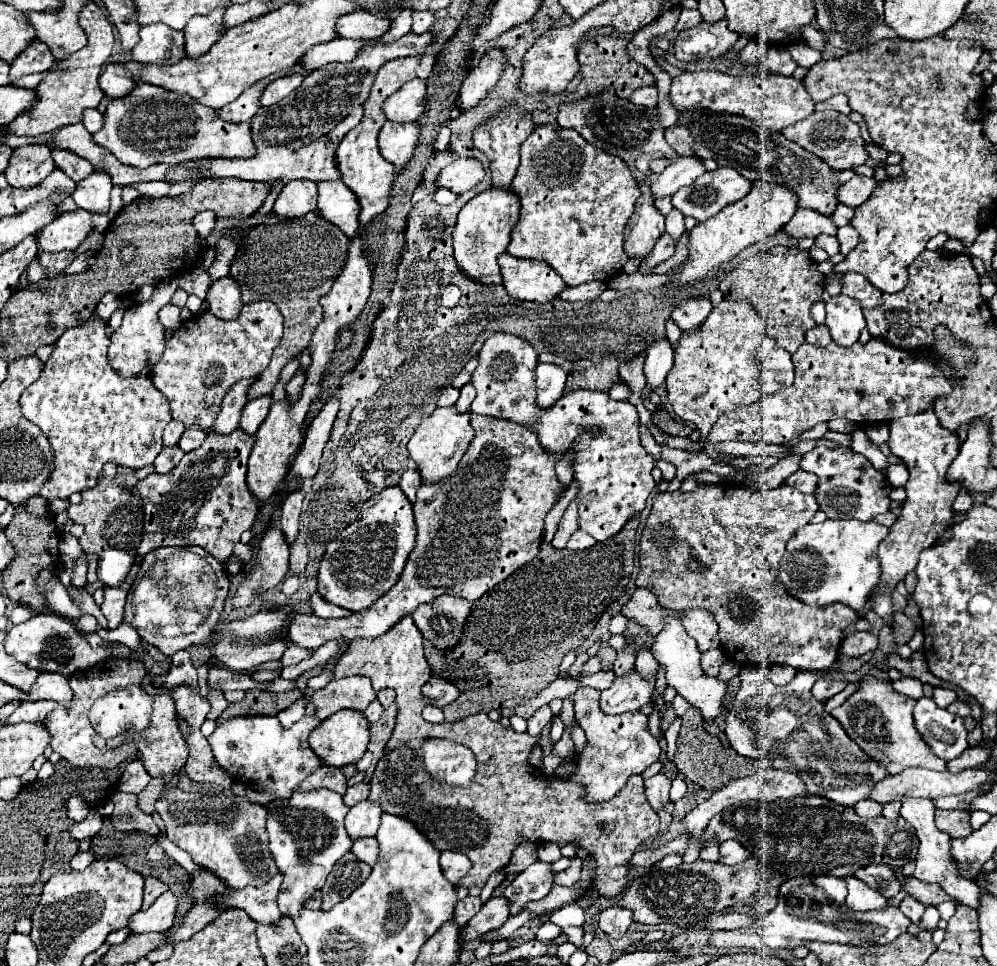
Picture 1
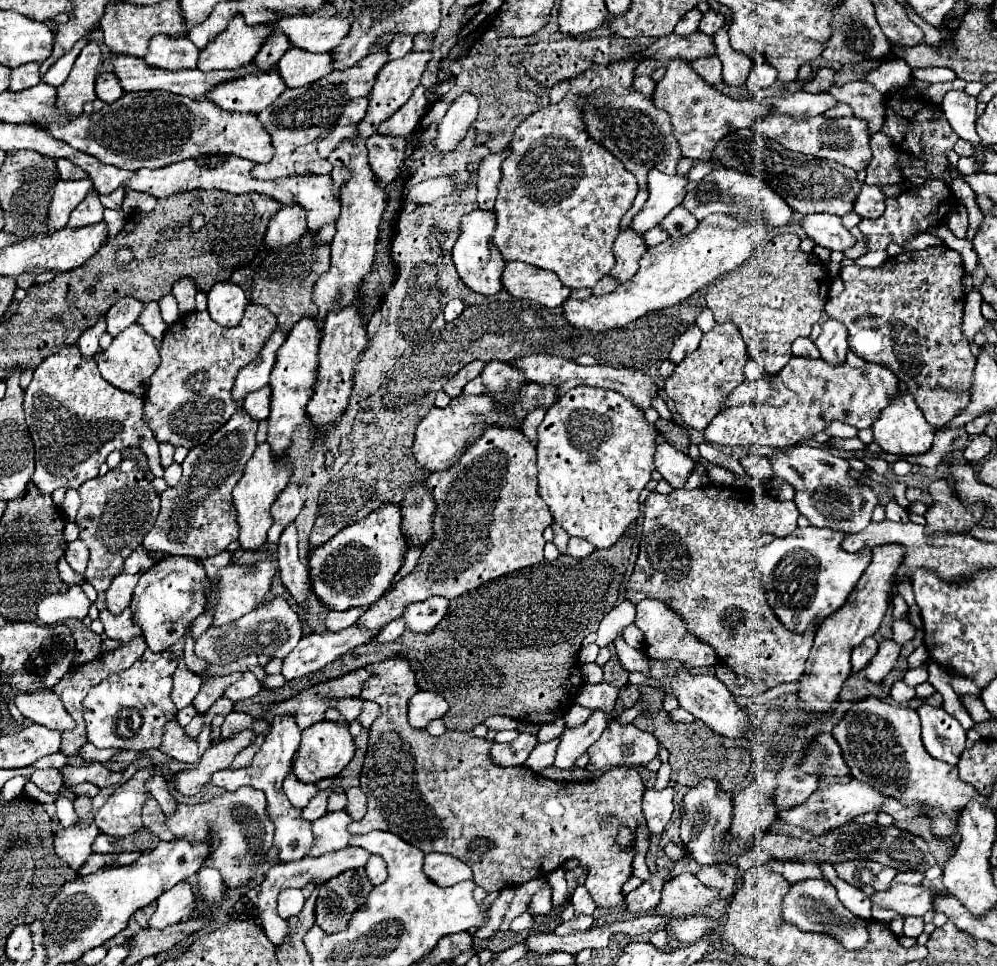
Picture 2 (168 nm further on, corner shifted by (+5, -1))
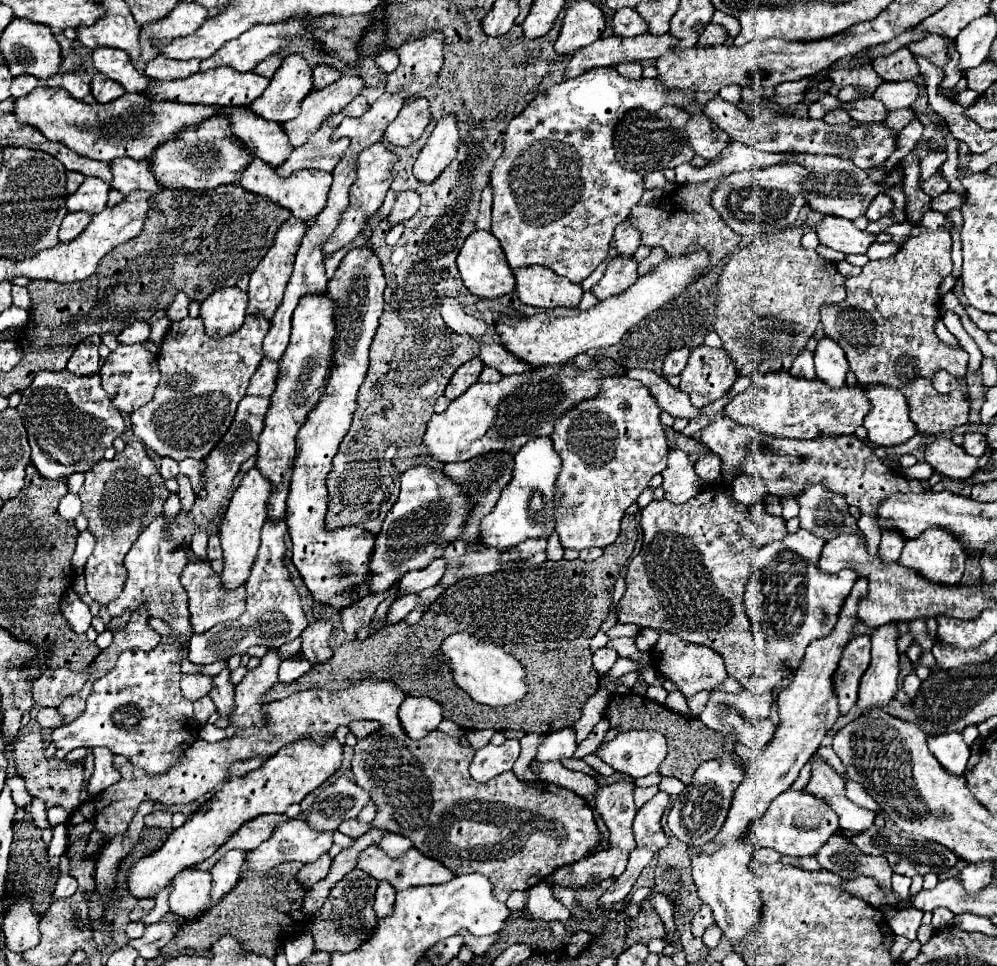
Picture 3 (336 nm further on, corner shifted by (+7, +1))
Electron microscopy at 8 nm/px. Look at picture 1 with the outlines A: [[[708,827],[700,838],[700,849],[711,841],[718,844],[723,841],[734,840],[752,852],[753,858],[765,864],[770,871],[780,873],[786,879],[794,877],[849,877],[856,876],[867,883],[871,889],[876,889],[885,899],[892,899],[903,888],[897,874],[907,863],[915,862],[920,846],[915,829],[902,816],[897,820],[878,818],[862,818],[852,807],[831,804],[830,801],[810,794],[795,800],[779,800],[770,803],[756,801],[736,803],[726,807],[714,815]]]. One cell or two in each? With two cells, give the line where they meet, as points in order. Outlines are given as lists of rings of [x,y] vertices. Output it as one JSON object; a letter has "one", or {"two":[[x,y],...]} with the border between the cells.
{"A":{"two":[[897,871],[890,864],[869,863],[859,868],[853,875]]}}

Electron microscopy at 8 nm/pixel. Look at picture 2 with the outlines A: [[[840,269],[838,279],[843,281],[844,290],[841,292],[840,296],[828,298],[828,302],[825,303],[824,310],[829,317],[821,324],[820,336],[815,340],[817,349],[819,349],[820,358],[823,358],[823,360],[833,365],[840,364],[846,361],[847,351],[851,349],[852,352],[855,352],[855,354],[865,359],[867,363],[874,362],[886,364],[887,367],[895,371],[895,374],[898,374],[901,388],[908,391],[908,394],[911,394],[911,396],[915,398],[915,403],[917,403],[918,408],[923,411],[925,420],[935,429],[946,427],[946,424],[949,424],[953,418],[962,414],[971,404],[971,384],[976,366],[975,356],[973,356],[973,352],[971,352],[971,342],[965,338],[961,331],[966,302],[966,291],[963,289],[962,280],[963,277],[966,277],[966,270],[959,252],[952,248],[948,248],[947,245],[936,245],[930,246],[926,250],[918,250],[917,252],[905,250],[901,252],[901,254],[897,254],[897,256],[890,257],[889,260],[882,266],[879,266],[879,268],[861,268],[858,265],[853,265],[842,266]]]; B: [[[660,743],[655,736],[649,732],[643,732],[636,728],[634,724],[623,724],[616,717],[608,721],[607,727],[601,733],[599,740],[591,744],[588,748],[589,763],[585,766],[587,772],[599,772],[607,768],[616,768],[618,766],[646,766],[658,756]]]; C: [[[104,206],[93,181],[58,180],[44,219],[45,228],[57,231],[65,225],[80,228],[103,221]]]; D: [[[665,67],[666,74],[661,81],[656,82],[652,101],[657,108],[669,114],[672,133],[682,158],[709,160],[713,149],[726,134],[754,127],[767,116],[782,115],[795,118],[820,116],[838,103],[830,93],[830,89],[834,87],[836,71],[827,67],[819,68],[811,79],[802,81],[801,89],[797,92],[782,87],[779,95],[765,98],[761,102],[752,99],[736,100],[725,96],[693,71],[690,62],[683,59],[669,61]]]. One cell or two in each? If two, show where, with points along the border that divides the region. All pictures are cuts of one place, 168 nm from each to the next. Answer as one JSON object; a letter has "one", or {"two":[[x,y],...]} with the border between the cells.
{"A":{"two":[[829,317],[839,320],[848,329],[848,346],[850,348]]},"B":"one","C":{"two":[[94,189],[91,189],[70,212],[66,221],[67,224]]},"D":{"two":[[801,89],[805,89],[810,93],[829,93]]}}

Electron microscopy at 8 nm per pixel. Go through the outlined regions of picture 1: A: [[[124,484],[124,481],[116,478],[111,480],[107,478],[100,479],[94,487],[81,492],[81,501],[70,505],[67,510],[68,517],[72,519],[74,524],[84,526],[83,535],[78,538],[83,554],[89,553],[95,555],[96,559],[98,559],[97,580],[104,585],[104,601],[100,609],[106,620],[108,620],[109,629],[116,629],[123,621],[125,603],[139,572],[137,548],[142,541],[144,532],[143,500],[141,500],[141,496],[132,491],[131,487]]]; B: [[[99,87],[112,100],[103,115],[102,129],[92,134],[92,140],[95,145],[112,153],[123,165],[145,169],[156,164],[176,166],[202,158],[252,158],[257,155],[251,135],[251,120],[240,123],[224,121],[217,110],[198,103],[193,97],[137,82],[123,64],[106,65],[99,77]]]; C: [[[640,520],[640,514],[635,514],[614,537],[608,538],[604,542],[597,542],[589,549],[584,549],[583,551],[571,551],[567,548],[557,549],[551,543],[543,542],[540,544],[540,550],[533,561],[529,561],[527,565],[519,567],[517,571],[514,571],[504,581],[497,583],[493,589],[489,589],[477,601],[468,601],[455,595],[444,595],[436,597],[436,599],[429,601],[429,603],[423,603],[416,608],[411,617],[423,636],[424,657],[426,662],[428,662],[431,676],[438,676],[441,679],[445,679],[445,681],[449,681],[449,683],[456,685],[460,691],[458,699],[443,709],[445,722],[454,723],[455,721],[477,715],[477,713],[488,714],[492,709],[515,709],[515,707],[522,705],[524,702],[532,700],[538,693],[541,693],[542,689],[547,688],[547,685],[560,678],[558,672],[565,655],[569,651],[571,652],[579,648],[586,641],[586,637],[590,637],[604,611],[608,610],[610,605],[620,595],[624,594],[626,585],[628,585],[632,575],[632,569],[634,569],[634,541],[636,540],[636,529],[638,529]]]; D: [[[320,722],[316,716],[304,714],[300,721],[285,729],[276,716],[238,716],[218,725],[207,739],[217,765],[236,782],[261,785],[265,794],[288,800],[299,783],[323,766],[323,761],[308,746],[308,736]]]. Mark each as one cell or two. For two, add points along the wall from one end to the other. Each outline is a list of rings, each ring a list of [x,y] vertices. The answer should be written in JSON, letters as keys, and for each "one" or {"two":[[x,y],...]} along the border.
{"A":{"two":[[137,562],[130,568],[118,585],[104,588]]},"B":{"two":[[137,82],[129,93],[112,99]]},"C":{"two":[[473,601],[461,636],[452,648],[437,648],[427,638],[423,638]]},"D":"one"}

